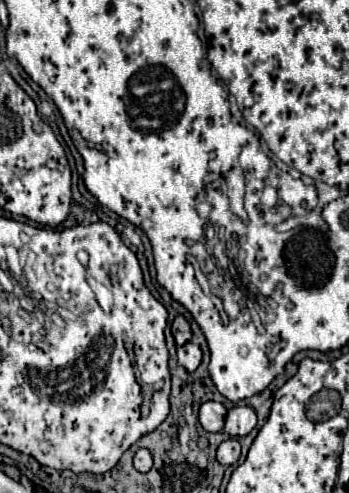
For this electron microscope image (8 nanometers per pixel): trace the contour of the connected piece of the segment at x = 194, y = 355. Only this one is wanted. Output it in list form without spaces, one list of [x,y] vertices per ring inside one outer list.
[[[187,342],[187,344],[177,348],[177,358],[179,358],[179,364],[187,372],[193,372],[199,366],[199,362],[201,362],[201,348],[191,344],[191,342]]]

